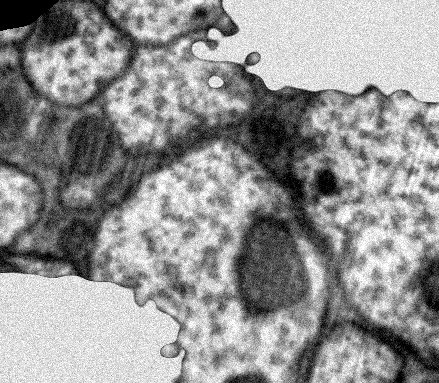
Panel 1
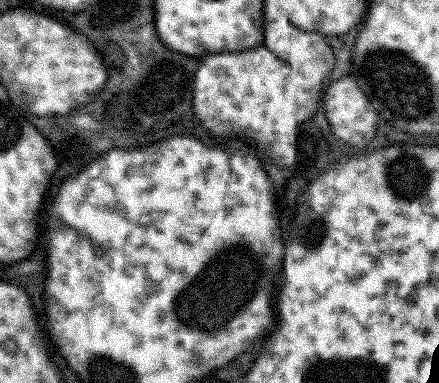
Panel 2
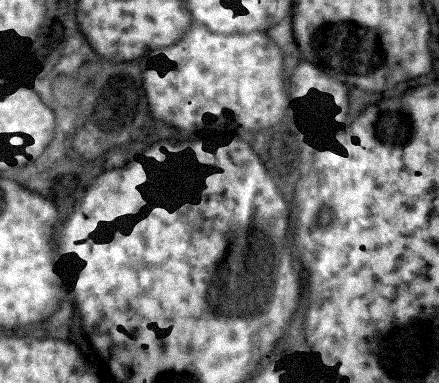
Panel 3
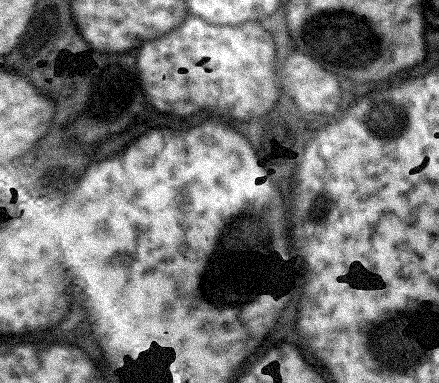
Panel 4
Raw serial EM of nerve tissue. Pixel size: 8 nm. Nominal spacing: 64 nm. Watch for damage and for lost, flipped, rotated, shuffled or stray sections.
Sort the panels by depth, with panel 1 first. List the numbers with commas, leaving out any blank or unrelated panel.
1, 3, 4, 2

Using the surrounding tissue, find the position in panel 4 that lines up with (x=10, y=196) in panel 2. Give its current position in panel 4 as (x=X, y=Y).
(x=29, y=261)

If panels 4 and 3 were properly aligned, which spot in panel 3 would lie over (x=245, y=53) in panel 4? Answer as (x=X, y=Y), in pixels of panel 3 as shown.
(x=253, y=60)

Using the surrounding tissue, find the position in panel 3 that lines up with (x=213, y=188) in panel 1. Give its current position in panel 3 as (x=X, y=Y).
(x=215, y=186)

